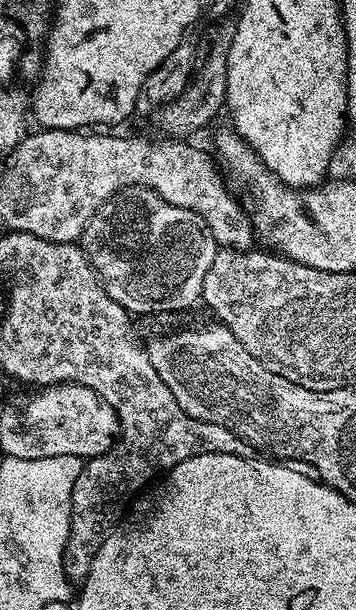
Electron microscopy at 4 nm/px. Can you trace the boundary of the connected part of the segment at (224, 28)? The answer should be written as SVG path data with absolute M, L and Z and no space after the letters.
M231 16L224 17L219 26L219 31L215 34L215 39L211 42L211 47L207 50L207 55L202 55L201 65L191 75L191 81L169 104L165 104L157 112L159 126L164 131L166 137L176 140L186 139L187 134L194 130L199 130L202 126L207 126L222 111L227 104L227 85L229 84L229 48L233 44L235 35L236 19Z

